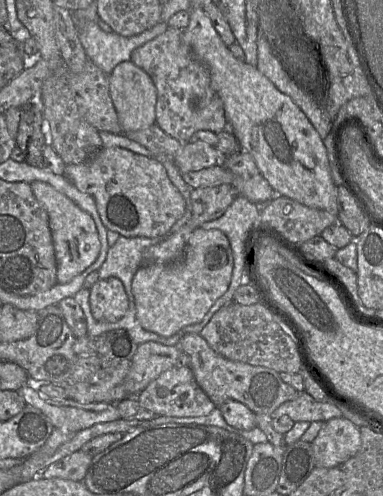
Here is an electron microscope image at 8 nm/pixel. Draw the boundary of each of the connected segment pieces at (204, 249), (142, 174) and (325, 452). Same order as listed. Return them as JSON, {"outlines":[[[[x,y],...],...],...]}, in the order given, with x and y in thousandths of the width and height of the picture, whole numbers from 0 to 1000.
{"outlines":[[[[514,460],[470,524],[449,532],[371,534],[345,565],[358,643],[368,657],[418,677],[444,679],[480,659],[522,649],[593,587],[608,530],[601,488],[582,468]]],[[[266,296],[238,321],[170,337],[170,359],[209,387],[238,393],[272,456],[324,478],[402,480],[433,472],[480,433],[486,409],[444,365],[428,333],[402,317],[381,317],[313,296]]],[[[898,841],[862,845],[846,853],[812,897],[825,942],[877,942],[940,907],[937,861]]]]}

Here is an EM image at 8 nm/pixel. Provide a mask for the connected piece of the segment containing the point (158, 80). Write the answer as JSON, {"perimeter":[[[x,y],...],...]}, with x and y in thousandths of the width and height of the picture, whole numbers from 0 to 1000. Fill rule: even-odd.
{"perimeter":[[[439,54],[428,67],[352,99],[342,109],[339,123],[376,141],[394,155],[407,175],[407,252],[428,268],[486,288],[514,264],[538,262],[569,270],[595,260],[585,212],[554,175],[546,141],[512,119],[483,87],[478,60]]]}

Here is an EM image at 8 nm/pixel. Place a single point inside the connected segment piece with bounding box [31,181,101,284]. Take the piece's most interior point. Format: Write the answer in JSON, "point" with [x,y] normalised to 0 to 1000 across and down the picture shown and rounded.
{"point":[198,486]}

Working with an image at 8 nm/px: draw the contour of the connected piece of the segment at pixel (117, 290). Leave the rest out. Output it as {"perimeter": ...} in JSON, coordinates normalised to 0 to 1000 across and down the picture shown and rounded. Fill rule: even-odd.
{"perimeter":[[[303,558],[258,565],[235,583],[238,631],[261,651],[300,651],[334,625],[337,603],[321,571]]]}

